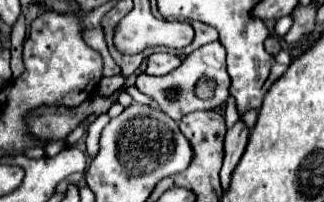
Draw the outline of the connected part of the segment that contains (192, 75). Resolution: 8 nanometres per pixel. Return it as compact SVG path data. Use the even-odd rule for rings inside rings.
M211 42L211 44L205 44L197 50L193 50L183 62L179 68L175 68L173 72L165 74L165 76L147 76L145 72L141 72L137 76L137 82L135 82L137 90L145 96L149 96L153 100L153 106L159 108L161 112L169 114L175 122L179 122L185 114L189 112L195 112L195 110L211 110L211 108L219 108L227 96L229 96L229 86L231 86L231 80L227 76L227 68L225 68L225 48L219 44L219 42ZM201 78L207 78L207 80L213 80L217 86L215 86L215 92L213 92L213 98L209 100L201 100L197 94L195 94L195 86Z

